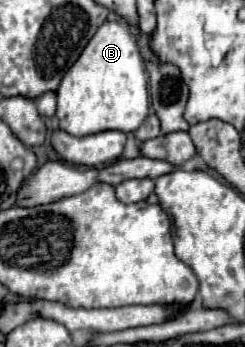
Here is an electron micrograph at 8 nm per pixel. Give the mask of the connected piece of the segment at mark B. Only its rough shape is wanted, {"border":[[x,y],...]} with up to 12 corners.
{"border":[[104,22],[62,78],[72,136],[136,132],[148,76],[126,22]]}

